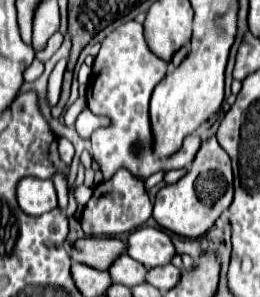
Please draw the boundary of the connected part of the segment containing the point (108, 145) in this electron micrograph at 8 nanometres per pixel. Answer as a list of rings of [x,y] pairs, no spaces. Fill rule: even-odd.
[[[128,21],[116,27],[102,41],[100,53],[94,59],[94,67],[92,67],[92,75],[88,83],[90,87],[86,91],[86,101],[92,113],[102,113],[110,117],[112,121],[108,129],[98,129],[90,137],[90,143],[92,143],[90,155],[98,163],[104,179],[110,179],[118,169],[128,169],[132,177],[146,181],[150,175],[158,171],[182,169],[192,163],[196,151],[200,149],[200,141],[202,141],[196,133],[188,135],[182,147],[166,159],[154,153],[154,135],[150,127],[148,103],[150,103],[152,89],[158,85],[158,81],[164,79],[166,71],[168,71],[168,61],[160,59],[158,55],[150,51],[144,39],[142,23]]]

